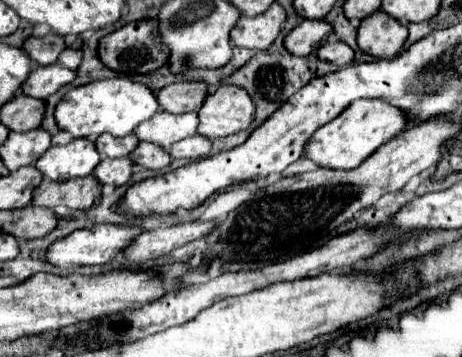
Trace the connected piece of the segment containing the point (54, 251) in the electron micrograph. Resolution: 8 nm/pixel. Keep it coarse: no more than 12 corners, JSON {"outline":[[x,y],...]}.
{"outline":[[82,228],[50,244],[44,260],[60,268],[114,260],[140,228]]}

